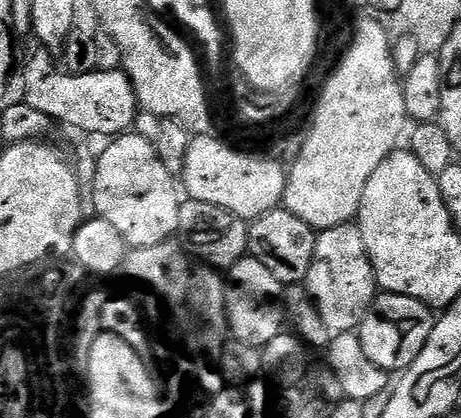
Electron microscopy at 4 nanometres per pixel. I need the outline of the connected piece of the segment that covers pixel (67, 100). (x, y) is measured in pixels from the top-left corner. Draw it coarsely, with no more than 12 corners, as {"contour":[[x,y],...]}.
{"contour":[[38,50],[23,96],[91,136],[130,133],[141,109],[122,70],[51,72]]}

